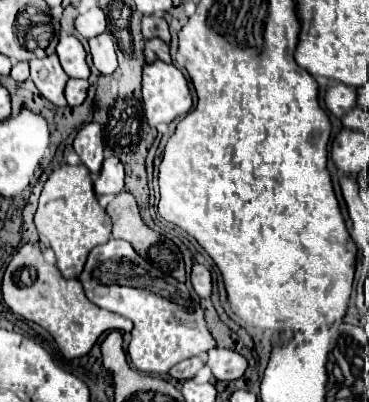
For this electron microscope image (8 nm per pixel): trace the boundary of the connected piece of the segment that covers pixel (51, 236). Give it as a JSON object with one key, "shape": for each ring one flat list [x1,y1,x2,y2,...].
{"shape":[[62,165,54,169,42,189,38,211,34,215,38,233,50,243,56,253,56,265,66,279,74,279,82,273,88,253,110,239,112,221,100,207,92,189,90,171,86,165]]}

